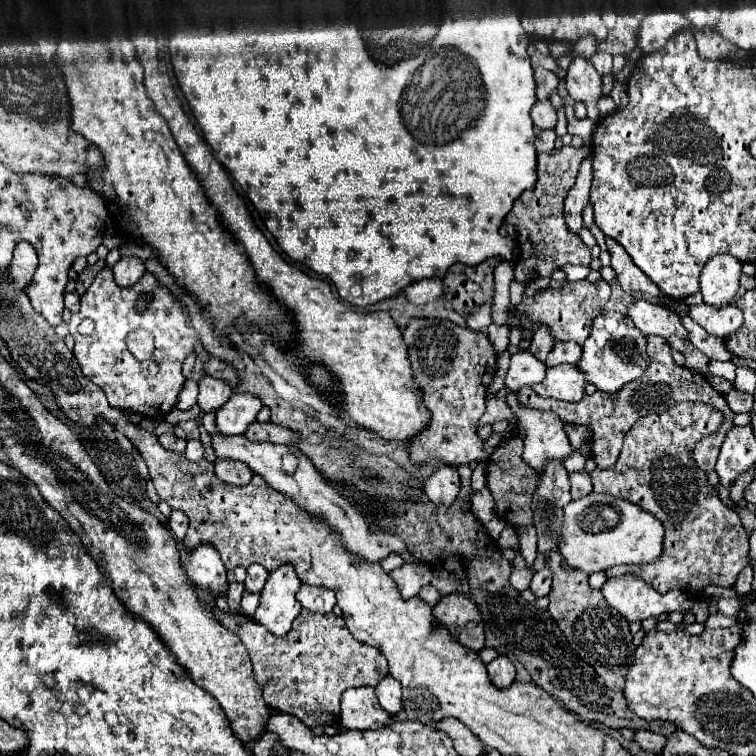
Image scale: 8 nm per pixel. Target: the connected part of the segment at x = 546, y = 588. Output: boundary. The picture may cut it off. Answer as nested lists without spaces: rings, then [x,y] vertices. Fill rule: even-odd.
[[[540,569],[534,573],[534,579],[530,583],[530,589],[536,597],[546,597],[552,589],[552,571],[550,569]]]

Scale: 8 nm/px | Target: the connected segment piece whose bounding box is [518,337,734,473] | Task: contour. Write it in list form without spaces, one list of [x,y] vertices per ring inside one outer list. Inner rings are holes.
[[[648,337],[646,341],[646,349],[648,349],[648,369],[644,371],[644,377],[638,377],[636,381],[630,381],[628,385],[624,385],[624,389],[620,389],[620,393],[602,393],[602,391],[596,391],[594,395],[590,397],[582,397],[578,403],[566,403],[566,401],[558,401],[558,399],[544,399],[544,397],[538,397],[532,387],[522,387],[518,391],[520,395],[520,401],[528,407],[536,407],[540,411],[552,411],[556,413],[564,423],[582,423],[586,427],[590,427],[592,431],[592,439],[590,439],[590,445],[592,445],[592,457],[596,461],[598,467],[602,469],[608,469],[616,463],[618,455],[620,455],[620,449],[622,449],[622,443],[624,443],[624,435],[632,429],[632,425],[648,415],[648,413],[654,413],[654,411],[664,411],[668,409],[670,405],[674,403],[680,403],[680,401],[700,401],[700,403],[706,403],[714,409],[718,409],[722,415],[724,415],[724,423],[720,425],[720,429],[704,439],[700,439],[696,445],[694,445],[694,459],[696,459],[696,465],[704,471],[704,473],[710,473],[714,471],[714,465],[716,465],[716,457],[718,457],[718,451],[720,451],[720,445],[726,437],[726,431],[732,427],[732,417],[734,413],[730,411],[730,407],[726,405],[726,399],[716,393],[716,389],[712,389],[712,385],[706,381],[704,375],[700,373],[692,373],[690,369],[686,367],[678,367],[674,361],[672,361],[672,355],[670,355],[670,349],[668,349],[668,343],[666,339],[662,337]]]

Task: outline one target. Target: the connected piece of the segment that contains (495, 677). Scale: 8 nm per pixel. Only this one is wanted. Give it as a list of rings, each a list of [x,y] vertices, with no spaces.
[[[504,655],[496,657],[486,669],[488,669],[488,677],[490,677],[492,685],[496,685],[498,689],[506,689],[508,685],[512,685],[512,681],[516,677],[516,669],[514,669],[512,661]]]

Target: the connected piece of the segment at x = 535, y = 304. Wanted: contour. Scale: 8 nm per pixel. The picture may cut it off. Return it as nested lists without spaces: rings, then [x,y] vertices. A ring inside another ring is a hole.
[[[602,279],[596,283],[588,283],[588,281],[566,283],[560,289],[548,287],[548,289],[540,291],[536,297],[524,297],[522,303],[510,311],[508,325],[520,327],[520,323],[522,323],[520,317],[526,315],[532,323],[546,325],[550,329],[554,341],[574,341],[574,343],[582,345],[590,333],[592,321],[602,313],[608,299],[610,299],[610,285]]]

